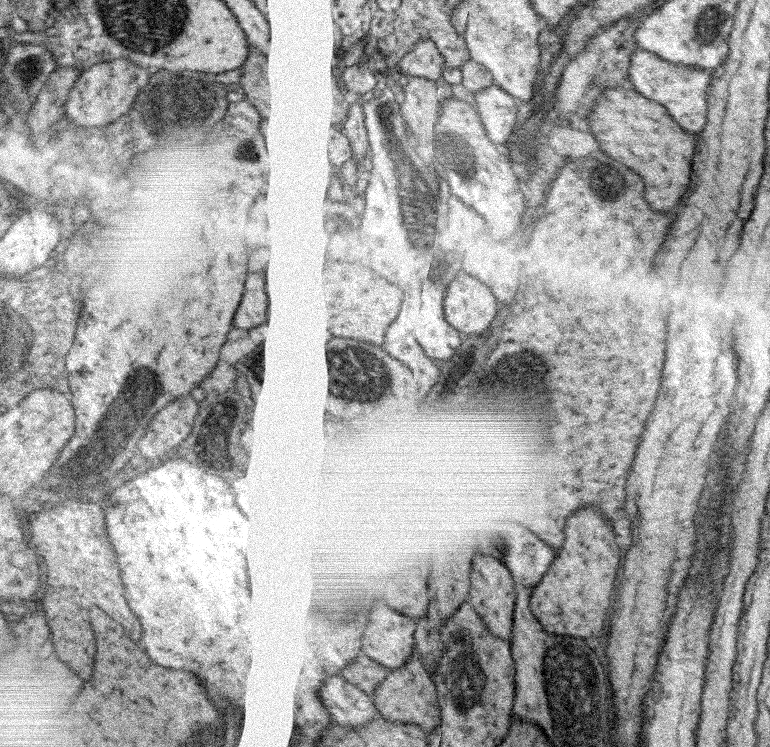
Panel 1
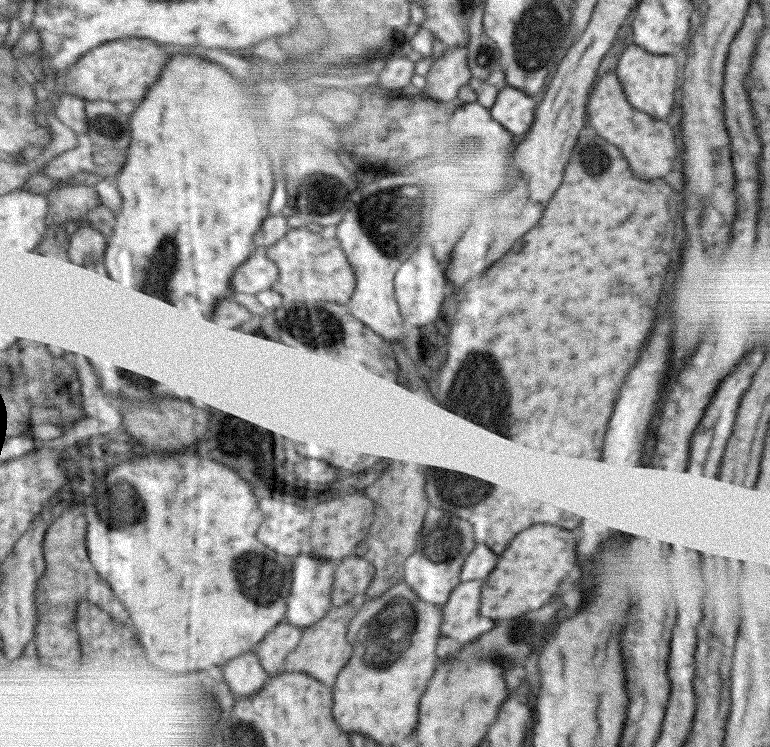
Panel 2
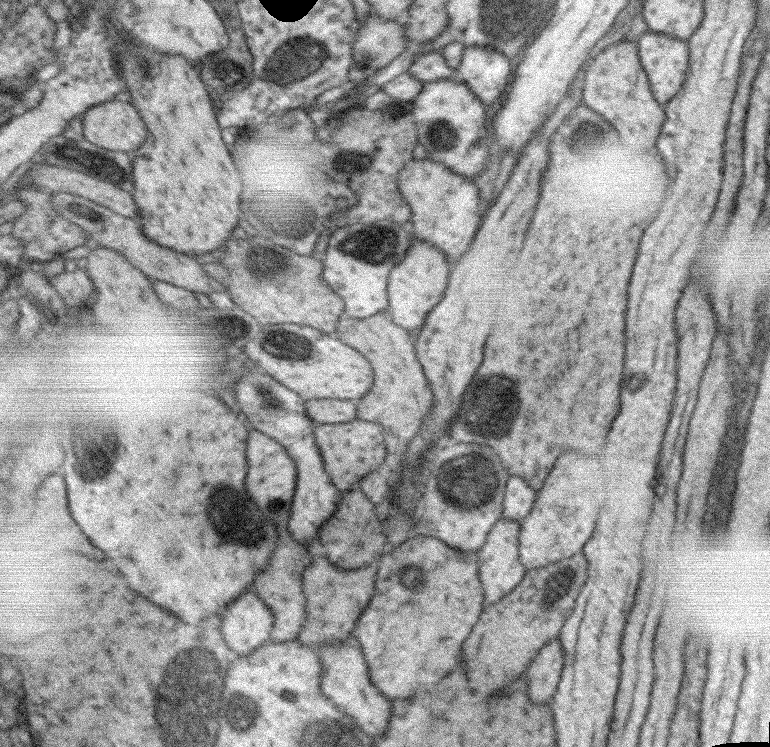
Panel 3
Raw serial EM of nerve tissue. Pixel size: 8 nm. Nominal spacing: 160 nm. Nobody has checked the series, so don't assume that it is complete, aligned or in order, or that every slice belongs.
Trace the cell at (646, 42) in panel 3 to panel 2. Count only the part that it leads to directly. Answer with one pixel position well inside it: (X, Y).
(651, 84)

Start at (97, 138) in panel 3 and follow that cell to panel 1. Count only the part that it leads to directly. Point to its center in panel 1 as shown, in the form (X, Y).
(107, 93)

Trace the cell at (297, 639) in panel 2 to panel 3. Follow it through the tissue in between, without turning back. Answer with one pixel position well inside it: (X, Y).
(282, 584)

